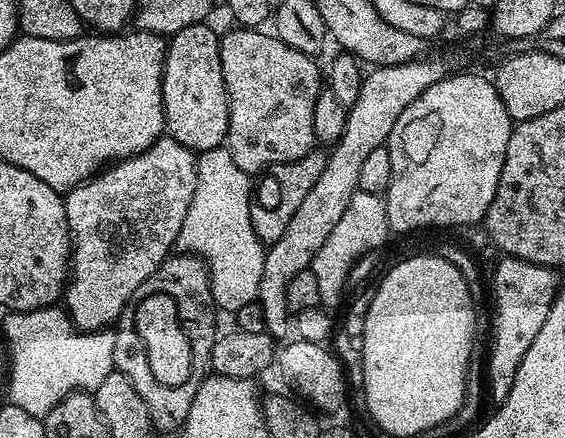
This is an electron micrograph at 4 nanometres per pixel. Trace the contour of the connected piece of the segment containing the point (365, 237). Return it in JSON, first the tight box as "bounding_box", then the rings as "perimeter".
{"bounding_box":[310,191,390,308],"perimeter":[[[358,191],[349,201],[344,215],[340,216],[340,222],[332,228],[332,233],[326,238],[324,244],[317,250],[310,269],[316,276],[316,282],[320,289],[319,301],[328,308],[336,305],[342,290],[348,280],[348,276],[356,260],[364,253],[383,244],[390,229],[387,224],[387,210],[383,197],[378,194]]]}

